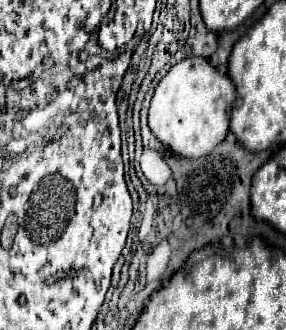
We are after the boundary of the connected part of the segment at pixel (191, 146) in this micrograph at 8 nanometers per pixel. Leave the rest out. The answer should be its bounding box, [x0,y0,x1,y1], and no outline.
[149,56,233,158]

